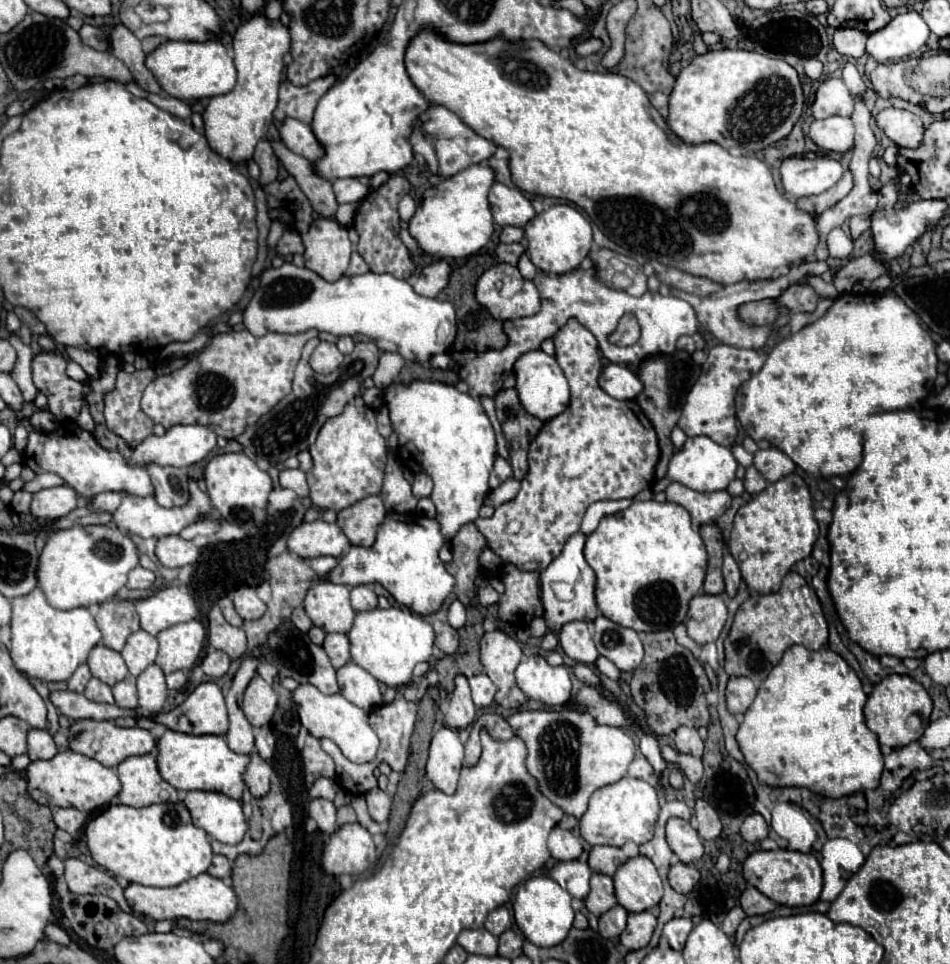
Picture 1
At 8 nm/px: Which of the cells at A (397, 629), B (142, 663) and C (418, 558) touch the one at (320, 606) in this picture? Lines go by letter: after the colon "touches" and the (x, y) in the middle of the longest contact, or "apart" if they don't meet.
A: touches (353, 623)
B: apart
C: touches (335, 583)

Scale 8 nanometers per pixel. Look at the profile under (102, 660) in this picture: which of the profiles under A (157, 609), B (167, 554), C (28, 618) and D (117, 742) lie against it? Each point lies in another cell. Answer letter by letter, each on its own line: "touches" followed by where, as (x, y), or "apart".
A: apart
B: apart
C: touches (91, 650)
D: apart

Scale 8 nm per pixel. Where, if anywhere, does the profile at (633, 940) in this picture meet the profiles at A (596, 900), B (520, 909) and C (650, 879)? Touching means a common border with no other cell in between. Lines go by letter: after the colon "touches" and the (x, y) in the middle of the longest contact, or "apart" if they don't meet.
A: apart
B: apart
C: touches (641, 911)

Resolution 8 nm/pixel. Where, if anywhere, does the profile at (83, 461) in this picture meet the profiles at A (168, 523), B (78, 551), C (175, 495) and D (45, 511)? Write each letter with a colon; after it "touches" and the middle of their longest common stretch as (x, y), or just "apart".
A: touches (139, 495)
B: apart
C: touches (151, 480)
D: touches (75, 489)

